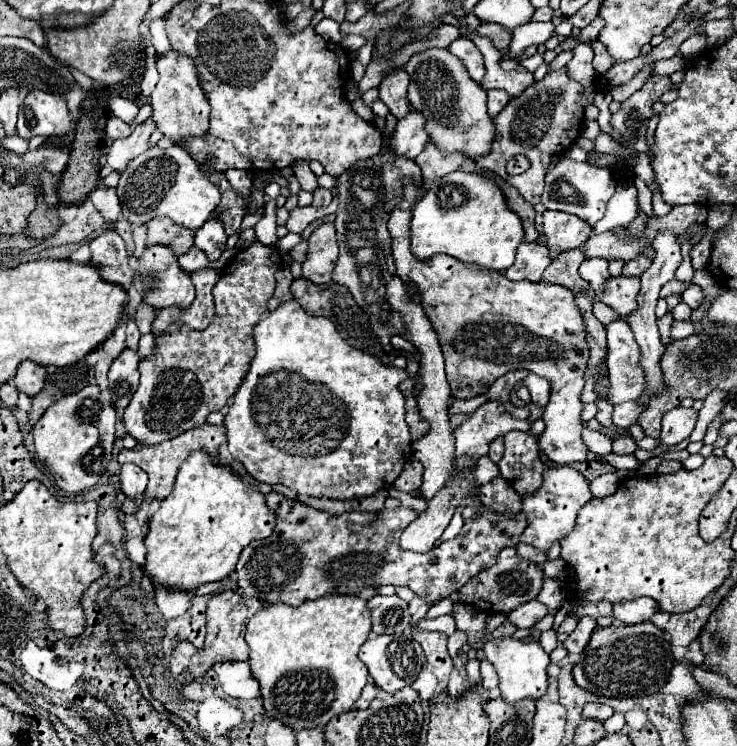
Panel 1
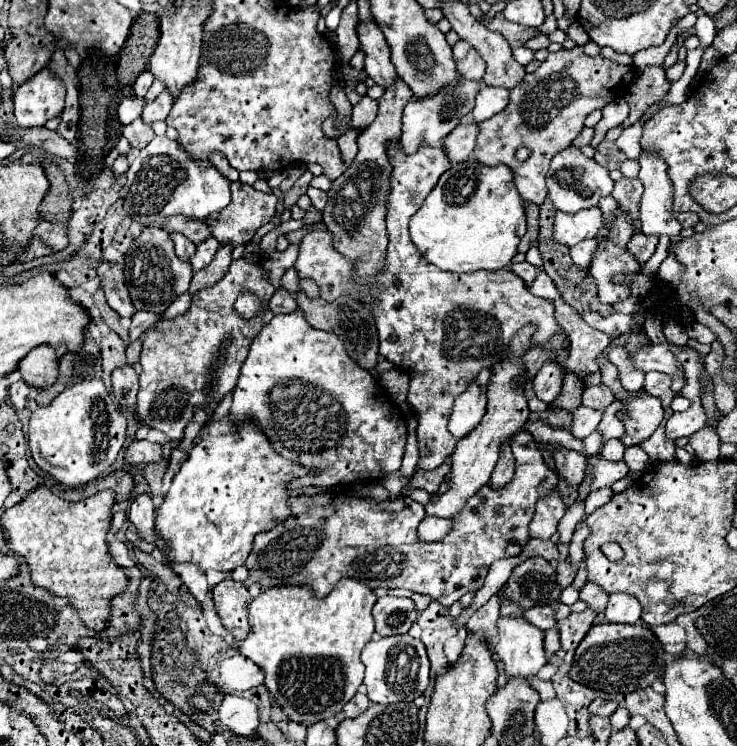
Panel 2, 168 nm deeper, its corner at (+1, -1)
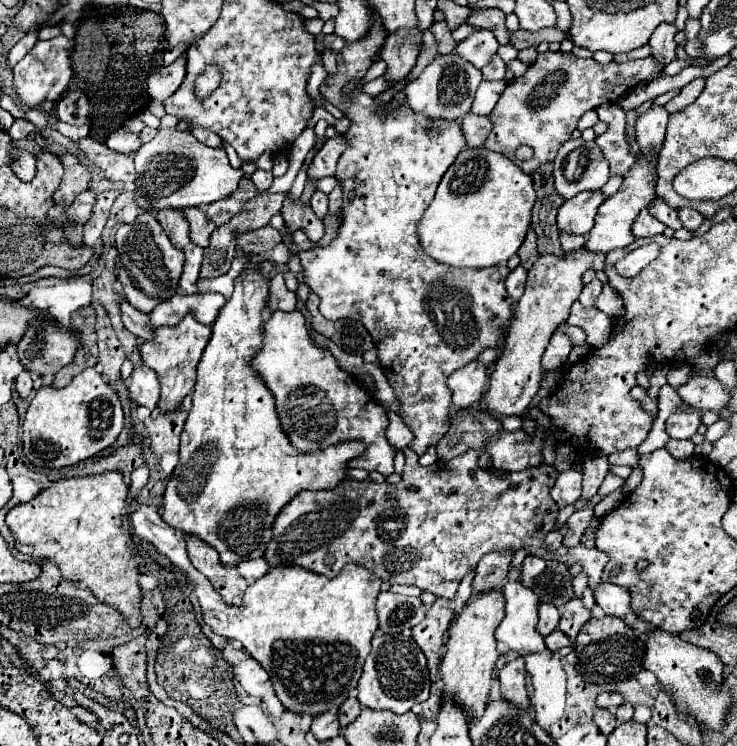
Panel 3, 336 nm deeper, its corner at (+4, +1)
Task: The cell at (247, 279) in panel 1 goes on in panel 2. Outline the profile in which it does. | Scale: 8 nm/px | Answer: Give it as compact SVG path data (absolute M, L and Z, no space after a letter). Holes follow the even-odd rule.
M235 259L219 283L193 295L187 313L175 319L161 319L155 329L145 333L139 359L141 389L137 395L137 415L141 423L163 431L171 441L179 441L183 439L183 429L191 421L195 409L211 409L211 405L219 403L223 395L235 387L241 365L249 353L249 345L261 331L263 321L261 317L255 317L255 321L243 321L243 317L235 317L233 303L239 295L239 289L255 289L255 293L263 297L263 303L267 303L275 289L263 275L265 271L261 263L251 265L245 259ZM225 337L231 337L227 343L227 361L215 369L215 359ZM209 383L211 391L205 393L203 389Z

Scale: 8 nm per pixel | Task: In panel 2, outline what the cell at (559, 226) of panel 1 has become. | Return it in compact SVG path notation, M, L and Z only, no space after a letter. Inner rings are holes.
M599 207L583 209L579 213L557 211L553 237L557 243L571 247L587 237L597 237L601 227L603 227L603 215L601 215Z

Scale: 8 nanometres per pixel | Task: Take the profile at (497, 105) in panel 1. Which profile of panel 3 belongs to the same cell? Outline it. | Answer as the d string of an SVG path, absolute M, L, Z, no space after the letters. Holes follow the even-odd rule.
M482 81L478 85L474 103L472 103L472 113L476 115L490 115L490 111L496 107L506 83L504 81Z

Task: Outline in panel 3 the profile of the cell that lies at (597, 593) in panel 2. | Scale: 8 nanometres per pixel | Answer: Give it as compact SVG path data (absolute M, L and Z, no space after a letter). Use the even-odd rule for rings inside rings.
M402 449L406 455L406 467L402 471L402 481L398 485L390 483L374 483L344 479L334 489L324 491L306 491L296 495L292 503L276 515L276 523L272 523L272 539L266 545L264 559L270 567L304 567L312 573L336 577L346 563L356 563L368 571L372 571L378 579L398 583L398 585L416 585L422 591L430 591L436 597L454 599L456 589L466 573L470 573L478 561L492 551L506 549L526 549L530 555L556 559L566 563L566 567L580 565L582 573L588 577L588 585L592 591L600 585L600 575L608 557L602 551L578 545L576 549L561 546L556 553L542 551L544 537L554 529L556 521L556 501L550 497L558 471L554 465L542 463L540 467L528 467L518 473L510 473L504 479L496 479L491 470L478 467L479 455L474 450L454 457L448 461L436 461L428 467L418 463L414 451Z

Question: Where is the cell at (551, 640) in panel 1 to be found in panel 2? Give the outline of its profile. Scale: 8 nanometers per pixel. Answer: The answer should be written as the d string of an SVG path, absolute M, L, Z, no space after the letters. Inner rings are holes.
M549 629L545 631L545 651L549 655L557 653L561 649L561 643L559 643L559 631L557 629Z

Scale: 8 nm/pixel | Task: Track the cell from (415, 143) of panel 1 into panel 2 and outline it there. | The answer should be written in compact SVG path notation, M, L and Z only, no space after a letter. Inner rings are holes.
M459 77L451 85L443 87L435 95L425 95L425 97L411 97L411 101L403 109L403 135L401 135L401 145L405 153L415 153L419 145L425 141L427 145L439 145L443 139L459 125L461 117L473 111L475 105L475 95L481 89L481 81L471 81L465 77Z

